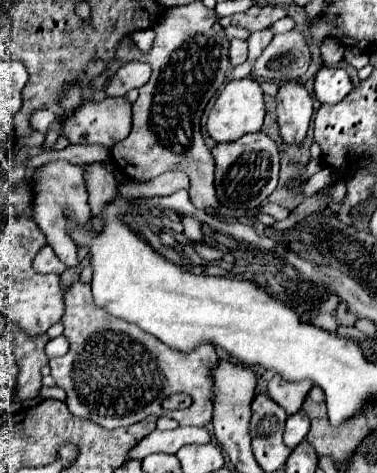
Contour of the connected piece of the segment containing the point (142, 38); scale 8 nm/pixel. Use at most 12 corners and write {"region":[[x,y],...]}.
{"region":[[153,31],[135,33],[139,49],[149,51],[153,43]]}

